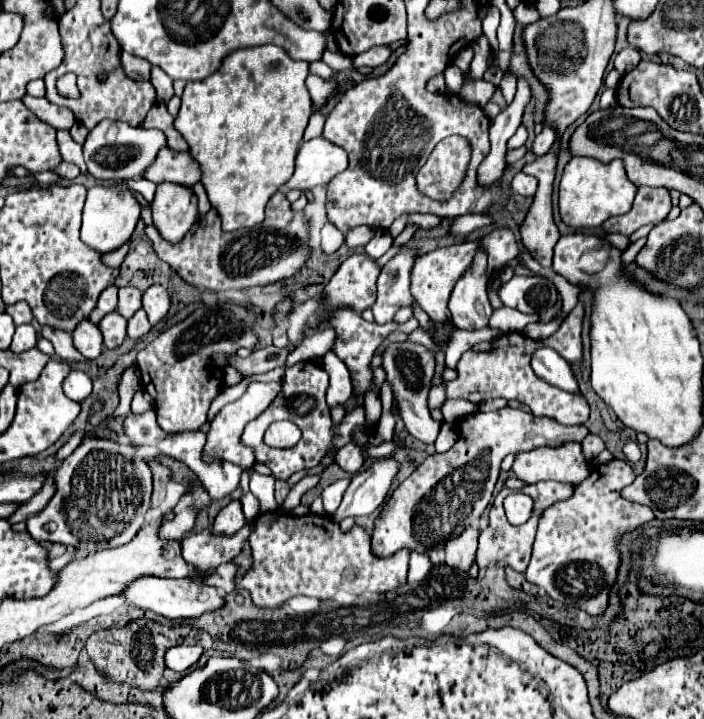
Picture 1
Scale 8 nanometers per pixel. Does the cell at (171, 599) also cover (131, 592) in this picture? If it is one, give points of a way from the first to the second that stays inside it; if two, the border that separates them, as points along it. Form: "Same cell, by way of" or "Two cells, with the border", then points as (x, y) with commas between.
Same cell, by way of (151, 593)

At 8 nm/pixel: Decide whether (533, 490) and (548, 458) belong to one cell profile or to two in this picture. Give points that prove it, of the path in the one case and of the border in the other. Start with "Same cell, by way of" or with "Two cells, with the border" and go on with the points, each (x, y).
Two cells, with the border (528, 483), (534, 484), (542, 481), (559, 481), (562, 483), (571, 483), (576, 485)

